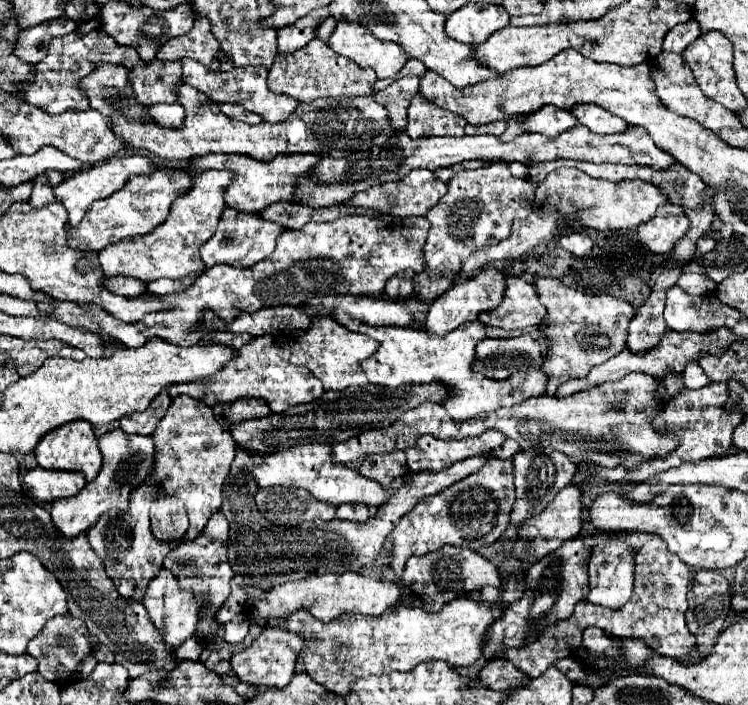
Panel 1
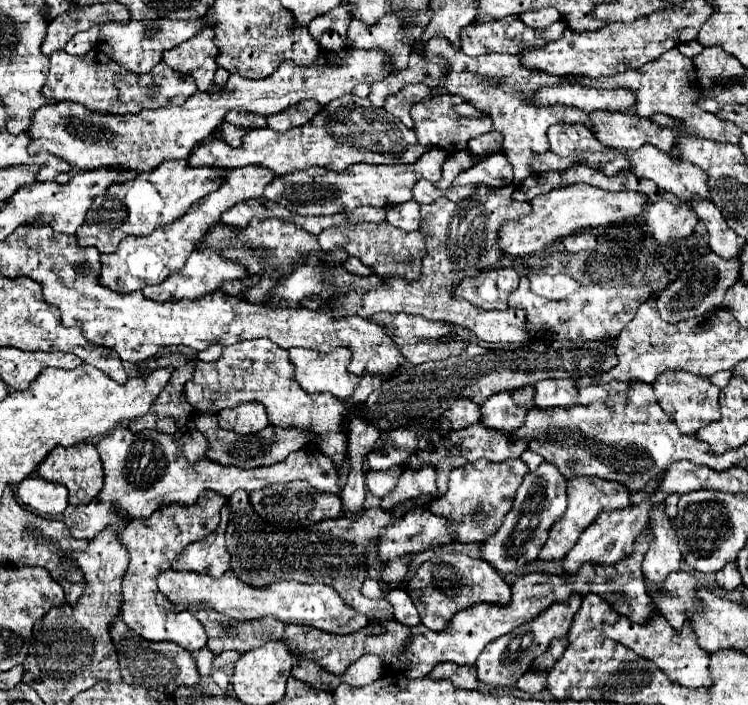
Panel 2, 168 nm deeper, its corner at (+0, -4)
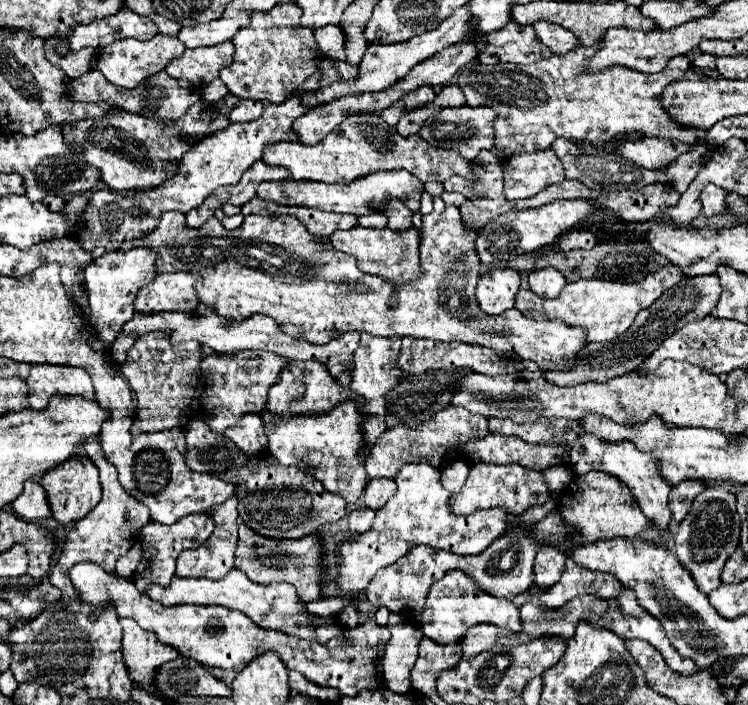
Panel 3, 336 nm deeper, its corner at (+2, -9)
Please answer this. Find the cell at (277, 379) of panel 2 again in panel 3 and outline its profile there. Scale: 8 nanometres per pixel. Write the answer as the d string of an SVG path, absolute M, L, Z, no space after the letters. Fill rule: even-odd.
M343 402L335 406L331 412L295 414L287 420L283 420L279 414L263 410L261 418L267 424L265 434L269 438L269 452L281 464L305 468L305 472L317 478L325 486L325 490L345 498L349 504L355 504L367 484L363 460L359 460L357 456L357 450L361 446L361 416L355 410L357 408L353 402ZM273 420L277 420L277 424L269 426L269 422Z

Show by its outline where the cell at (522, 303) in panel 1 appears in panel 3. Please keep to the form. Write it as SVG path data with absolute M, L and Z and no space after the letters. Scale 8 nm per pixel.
M667 264L661 270L647 274L637 284L623 284L623 282L609 282L609 280L577 280L573 284L567 284L567 288L561 292L555 300L543 300L535 296L531 290L519 290L515 296L515 308L535 320L561 320L569 326L579 326L587 334L587 342L609 342L619 338L627 328L633 324L635 316L653 304L655 298L659 298L667 288L675 286L683 278L683 270Z

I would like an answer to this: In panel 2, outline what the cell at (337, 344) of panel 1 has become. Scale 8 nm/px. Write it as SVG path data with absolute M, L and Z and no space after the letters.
M293 347L289 349L289 359L295 365L293 379L299 383L303 391L329 391L345 401L359 387L361 377L347 371L351 353L345 347L333 349L331 353Z

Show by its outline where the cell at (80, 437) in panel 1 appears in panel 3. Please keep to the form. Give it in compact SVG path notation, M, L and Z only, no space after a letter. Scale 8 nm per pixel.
M69 458L67 462L55 466L51 472L43 474L39 484L45 488L47 498L51 502L53 518L61 524L69 524L75 520L81 520L95 504L101 500L101 482L99 482L99 472L95 464L85 458L85 464L79 458Z

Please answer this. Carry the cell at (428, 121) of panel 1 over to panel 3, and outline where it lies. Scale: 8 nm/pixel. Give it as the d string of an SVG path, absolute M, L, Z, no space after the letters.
M457 106L457 108L443 108L437 118L425 120L425 124L419 130L419 136L427 140L431 146L441 148L453 148L459 152L467 162L471 162L483 148L493 146L493 120L495 120L495 108L491 106Z

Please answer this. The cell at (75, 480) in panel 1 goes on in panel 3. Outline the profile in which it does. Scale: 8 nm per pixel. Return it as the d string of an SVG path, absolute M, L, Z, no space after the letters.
M27 480L23 492L13 500L13 512L25 520L41 520L51 516L51 504L39 482Z

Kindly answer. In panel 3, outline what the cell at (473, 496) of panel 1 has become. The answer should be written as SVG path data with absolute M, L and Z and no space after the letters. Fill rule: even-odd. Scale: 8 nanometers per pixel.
M473 464L469 470L469 476L461 488L461 492L451 494L449 508L453 514L463 516L471 514L475 510L483 508L505 508L509 514L519 514L523 508L529 508L531 504L543 504L547 500L547 484L539 480L539 472L531 468L523 468L519 464ZM501 498L501 500L497 500Z

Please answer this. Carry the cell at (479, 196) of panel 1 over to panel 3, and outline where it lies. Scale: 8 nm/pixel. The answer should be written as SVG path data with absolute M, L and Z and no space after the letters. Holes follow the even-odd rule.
M435 198L433 204L435 204L433 212L423 216L421 224L421 276L417 280L401 284L361 272L353 256L337 252L331 246L329 238L311 236L295 216L275 216L275 218L245 216L239 228L225 230L215 216L211 216L201 228L187 228L185 214L165 212L159 220L159 226L153 232L131 244L123 244L121 250L129 250L135 246L155 248L159 254L159 272L189 270L201 274L203 280L195 284L201 304L207 304L215 308L219 314L235 320L253 314L271 316L289 336L305 338L307 342L317 346L331 342L335 334L359 330L371 336L419 336L439 342L461 340L467 344L487 346L499 352L515 352L521 358L537 362L541 370L569 368L577 352L587 344L585 332L581 328L567 326L559 320L527 318L517 308L507 310L505 318L487 316L485 312L479 312L475 300L475 286L481 276L479 274L481 260L475 250L479 230L469 228L465 224L459 208L447 206L441 198ZM393 294L397 296L397 304L389 306L389 298Z

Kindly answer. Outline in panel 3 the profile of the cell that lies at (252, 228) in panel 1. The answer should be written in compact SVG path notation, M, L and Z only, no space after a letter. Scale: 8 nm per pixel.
M191 272L159 274L153 284L143 286L135 300L135 312L193 312L199 304L193 284L201 280Z

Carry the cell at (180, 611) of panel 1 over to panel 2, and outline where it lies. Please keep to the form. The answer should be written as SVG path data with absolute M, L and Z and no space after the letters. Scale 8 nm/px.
M165 571L157 577L159 591L173 605L211 605L215 611L225 613L233 619L257 619L261 615L275 615L283 623L297 623L321 629L333 635L349 635L367 625L367 617L347 607L337 591L329 585L305 585L295 581L275 581L267 587L251 587L241 583L233 571L227 571L221 579L213 579L211 575L185 573L185 571Z

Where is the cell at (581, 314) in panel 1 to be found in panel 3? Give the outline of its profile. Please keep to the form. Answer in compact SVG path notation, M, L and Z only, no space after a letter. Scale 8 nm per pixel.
M541 268L529 274L529 288L541 298L557 298L565 286L565 276L555 268Z

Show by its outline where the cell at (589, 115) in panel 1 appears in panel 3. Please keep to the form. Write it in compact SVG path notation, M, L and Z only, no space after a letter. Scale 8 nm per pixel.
M639 138L639 140L627 140L621 142L615 152L643 168L655 170L667 166L671 160L675 160L679 154L687 152L687 144L681 144L677 140L667 138Z

